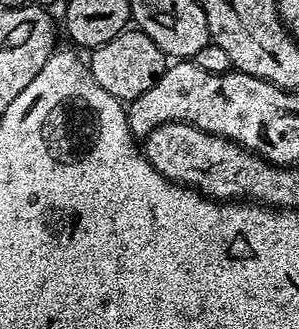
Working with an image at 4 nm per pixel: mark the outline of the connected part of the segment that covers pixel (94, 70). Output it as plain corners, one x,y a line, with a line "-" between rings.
135,26
117,34
117,38
109,38
109,42
94,49
90,56
89,75
95,81
96,89
100,93
108,92
113,99
123,100
122,102
136,100
145,94
145,90
149,90
169,66
167,53
157,46
157,42
153,42
153,38
149,38
149,34
140,32

